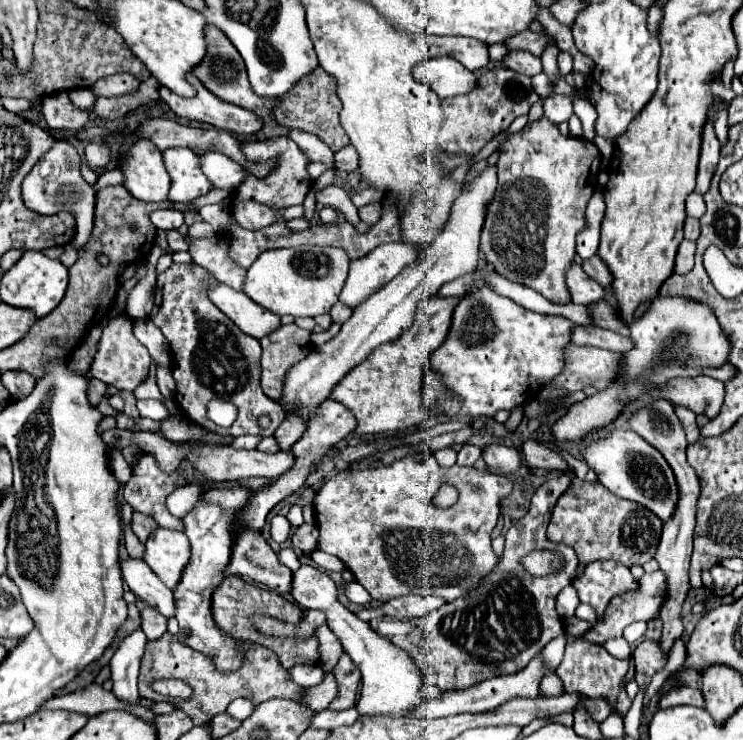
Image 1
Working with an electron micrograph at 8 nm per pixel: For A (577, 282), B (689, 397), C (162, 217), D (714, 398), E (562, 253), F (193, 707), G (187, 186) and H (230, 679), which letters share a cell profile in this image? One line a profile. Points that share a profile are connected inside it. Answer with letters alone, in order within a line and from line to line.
A
B D
C
E
F H
G

